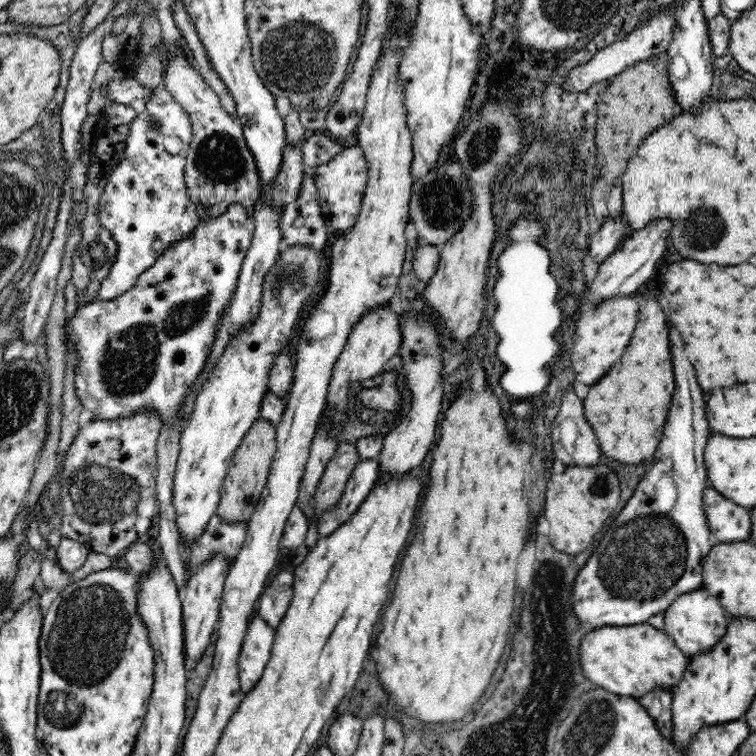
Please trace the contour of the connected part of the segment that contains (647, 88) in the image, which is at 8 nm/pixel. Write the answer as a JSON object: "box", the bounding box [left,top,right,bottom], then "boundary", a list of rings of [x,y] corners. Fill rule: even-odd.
{"box":[591,52,677,182],"boundary":[[[662,52],[648,60],[640,60],[609,80],[603,103],[598,106],[595,130],[591,134],[595,139],[599,175],[607,182],[619,180],[642,140],[675,117],[677,102],[668,78],[668,57],[666,52]]]}

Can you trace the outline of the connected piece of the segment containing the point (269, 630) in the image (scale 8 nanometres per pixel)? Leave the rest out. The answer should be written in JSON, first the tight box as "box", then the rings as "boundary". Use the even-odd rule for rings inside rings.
{"box":[239,615,276,693],"boundary":[[[259,615],[246,628],[239,656],[239,681],[242,692],[248,693],[258,680],[270,660],[276,631]]]}

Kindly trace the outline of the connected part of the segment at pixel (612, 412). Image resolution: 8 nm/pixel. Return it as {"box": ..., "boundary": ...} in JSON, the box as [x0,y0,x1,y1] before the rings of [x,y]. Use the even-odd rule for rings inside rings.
{"box":[584,293,674,464],"boundary":[[[652,293],[639,294],[638,301],[638,320],[628,348],[620,362],[614,364],[584,398],[586,418],[598,436],[602,452],[622,464],[652,462],[672,402],[670,394],[674,390],[666,314]]]}

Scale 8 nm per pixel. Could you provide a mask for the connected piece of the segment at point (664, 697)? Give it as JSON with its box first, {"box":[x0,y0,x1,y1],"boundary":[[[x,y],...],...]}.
{"box":[638,686,673,739],"boundary":[[[659,686],[643,694],[642,698],[638,698],[638,702],[646,708],[648,714],[654,719],[660,734],[669,739],[673,735],[672,701],[673,693]]]}

